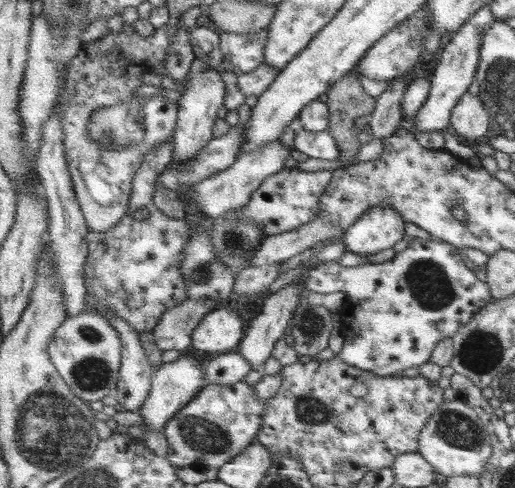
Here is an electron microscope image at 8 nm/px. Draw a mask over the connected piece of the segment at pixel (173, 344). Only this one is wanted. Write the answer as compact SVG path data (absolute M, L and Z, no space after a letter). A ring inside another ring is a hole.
M187 299L167 311L153 332L157 346L165 350L187 350L194 346L194 332L207 313L217 309L217 301Z

